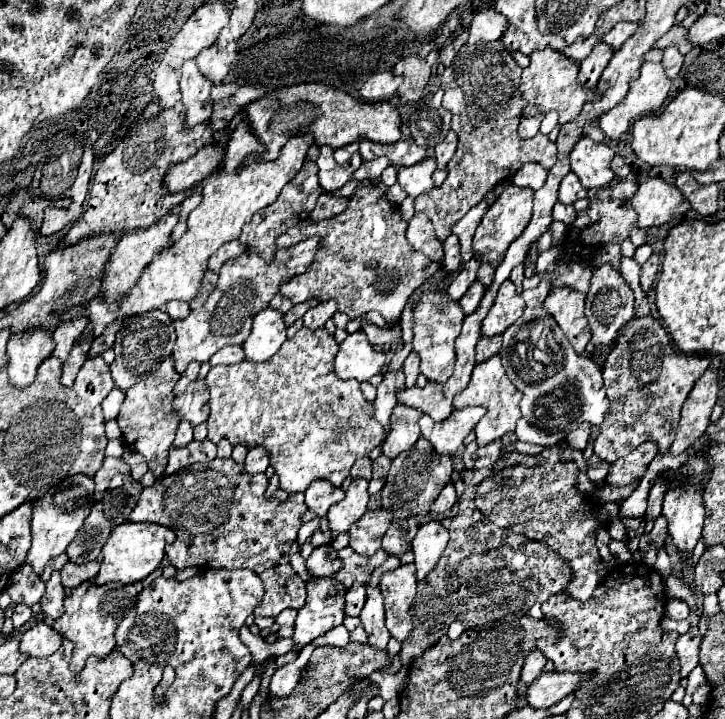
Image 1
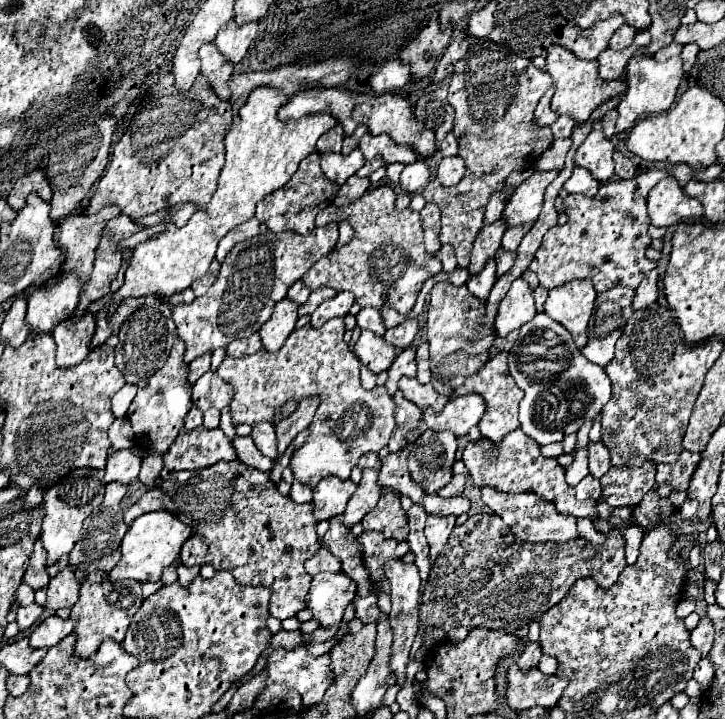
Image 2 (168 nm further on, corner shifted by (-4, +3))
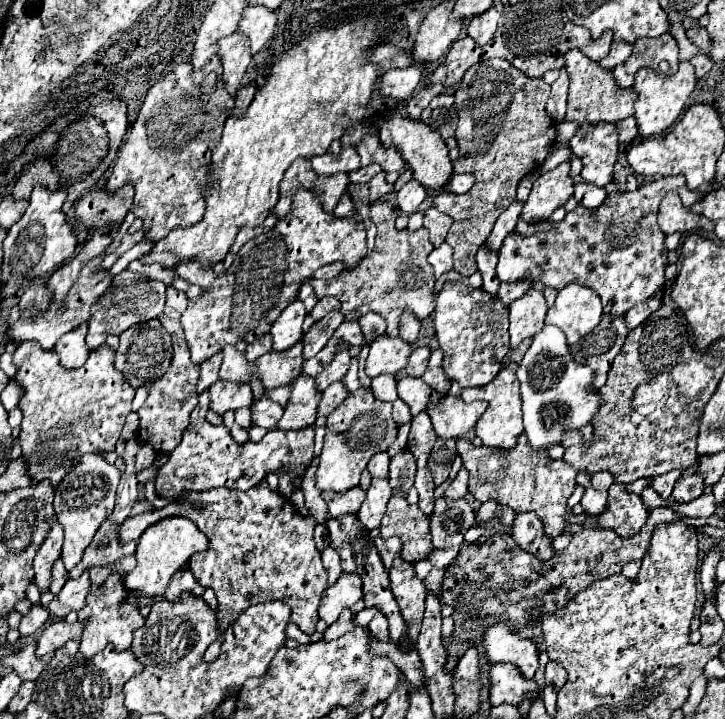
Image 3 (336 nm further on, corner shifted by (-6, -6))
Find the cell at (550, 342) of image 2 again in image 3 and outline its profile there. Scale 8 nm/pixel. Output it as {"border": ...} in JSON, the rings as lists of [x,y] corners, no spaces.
{"border":[[[545,325],[533,337],[533,345],[519,363],[517,379],[521,383],[525,435],[533,447],[547,449],[551,443],[559,443],[565,431],[585,427],[591,423],[601,405],[599,393],[589,391],[593,371],[587,365],[579,365],[571,359],[563,331],[553,325]]]}

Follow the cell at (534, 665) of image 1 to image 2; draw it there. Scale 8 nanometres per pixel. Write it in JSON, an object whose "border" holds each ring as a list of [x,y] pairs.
{"border":[[[527,642],[527,646],[525,646],[525,648],[521,650],[521,654],[519,654],[517,664],[519,664],[519,668],[521,668],[523,672],[529,672],[531,668],[535,668],[535,666],[539,664],[541,656],[543,656],[541,646],[535,644],[535,642]]]}

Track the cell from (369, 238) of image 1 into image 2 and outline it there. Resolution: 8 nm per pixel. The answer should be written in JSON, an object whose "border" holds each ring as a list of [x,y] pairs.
{"border":[[[377,186],[369,188],[355,204],[343,208],[323,208],[315,216],[315,226],[339,220],[345,220],[353,226],[353,238],[345,246],[315,262],[309,268],[307,276],[301,278],[301,282],[309,290],[317,290],[323,286],[329,286],[337,292],[347,290],[355,296],[355,304],[361,308],[373,306],[379,310],[385,302],[389,302],[399,314],[405,316],[413,308],[423,282],[441,272],[441,260],[425,252],[419,212],[413,212],[409,208],[399,210],[395,206],[395,192],[389,186]]]}

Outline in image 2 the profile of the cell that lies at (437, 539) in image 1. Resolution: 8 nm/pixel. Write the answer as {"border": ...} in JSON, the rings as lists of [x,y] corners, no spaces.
{"border":[[[429,516],[425,524],[425,536],[429,542],[429,558],[435,560],[445,548],[449,534],[455,526],[455,516]]]}

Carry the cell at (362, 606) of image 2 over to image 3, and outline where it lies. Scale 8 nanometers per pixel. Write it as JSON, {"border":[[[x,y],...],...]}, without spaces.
{"border":[[[375,613],[375,617],[371,619],[369,623],[369,629],[371,629],[371,635],[377,639],[377,641],[389,641],[389,631],[387,631],[387,621],[381,613]]]}

